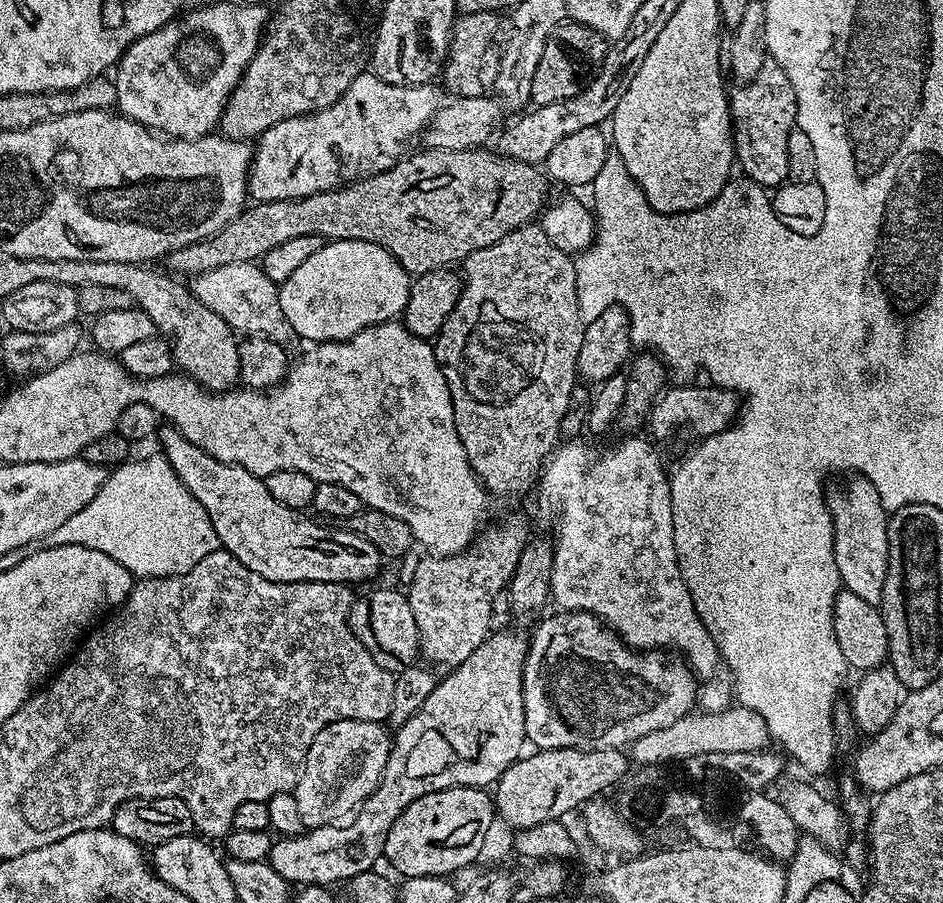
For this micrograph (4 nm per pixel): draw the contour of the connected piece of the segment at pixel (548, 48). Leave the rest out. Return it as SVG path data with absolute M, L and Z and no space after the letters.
M575 22L559 24L546 42L542 58L538 58L538 70L534 70L534 82L530 86L531 103L539 106L574 98L584 87L589 73L603 62L604 53L609 47L609 41L605 40L601 32L587 28L585 24Z

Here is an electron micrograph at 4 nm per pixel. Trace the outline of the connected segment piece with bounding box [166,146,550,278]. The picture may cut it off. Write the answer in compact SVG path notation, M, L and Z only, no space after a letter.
M488 146L470 150L425 147L424 152L405 155L384 172L361 176L330 192L319 192L301 200L253 203L210 238L171 252L166 257L167 271L191 278L199 272L226 266L230 262L256 262L274 246L282 246L282 242L290 242L290 238L298 238L302 234L320 236L325 242L353 240L382 246L382 250L390 253L413 277L445 266L459 265L467 256L474 254L474 250L494 246L498 238L506 238L506 234L533 223L550 200L549 177L537 165L501 156L499 151L492 149L491 152L490 149Z

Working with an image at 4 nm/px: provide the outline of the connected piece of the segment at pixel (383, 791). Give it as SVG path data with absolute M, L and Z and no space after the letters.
M496 630L489 634L482 646L478 646L478 650L474 650L474 654L466 658L466 662L444 674L448 676L441 675L437 679L430 698L422 702L422 706L401 728L395 729L382 778L374 791L364 798L354 818L321 828L310 828L300 835L277 839L268 851L267 863L278 870L278 874L282 874L282 878L292 886L333 886L339 880L353 880L358 874L373 871L379 865L376 863L381 863L390 826L398 822L402 810L406 810L410 802L447 788L487 789L495 785L505 770L520 759L526 748L524 663L528 657L529 643L529 637L520 632Z

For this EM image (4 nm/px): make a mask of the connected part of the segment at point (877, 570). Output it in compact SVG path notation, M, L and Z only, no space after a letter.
M852 478L848 488L836 488L827 493L828 512L832 515L834 562L838 566L841 585L858 594L865 602L879 605L882 586L886 586L888 569L888 518L889 509L882 506L878 490L869 480Z

